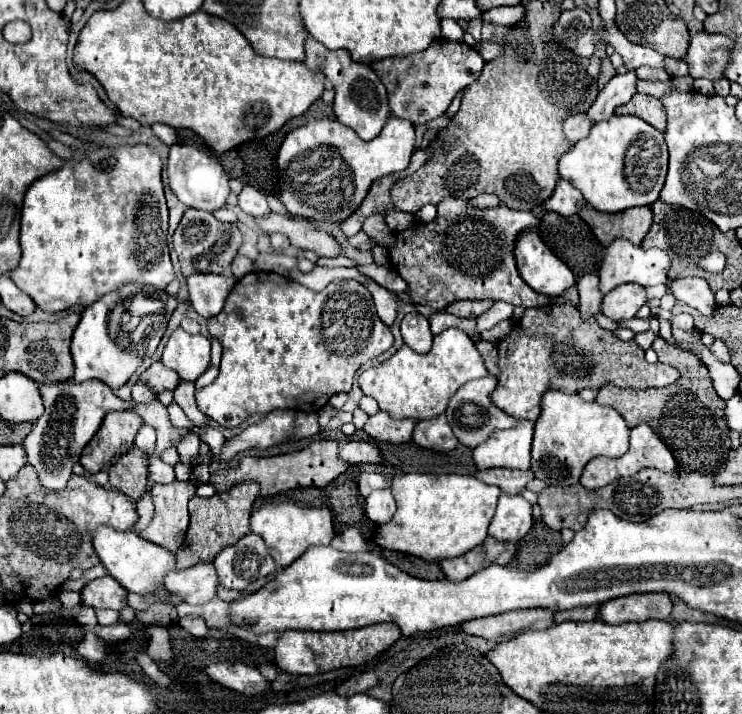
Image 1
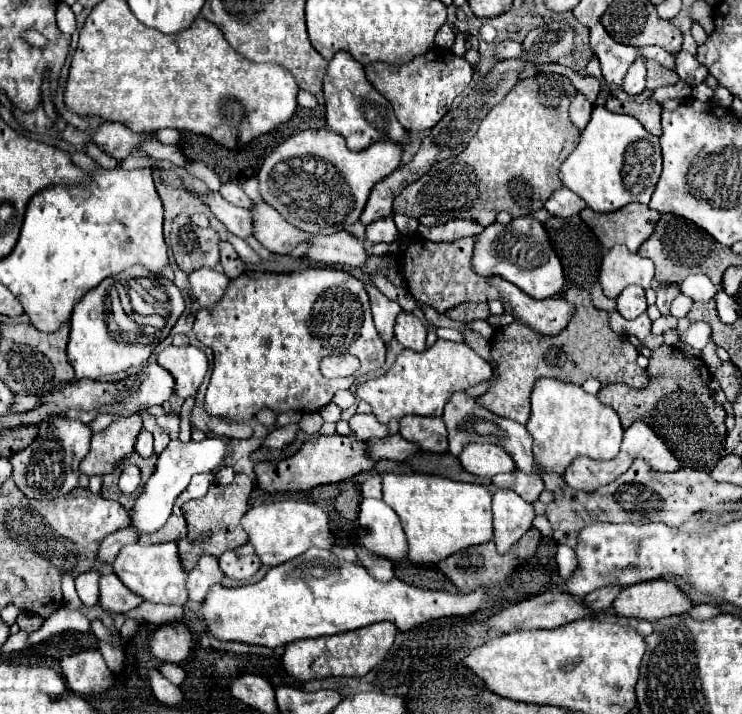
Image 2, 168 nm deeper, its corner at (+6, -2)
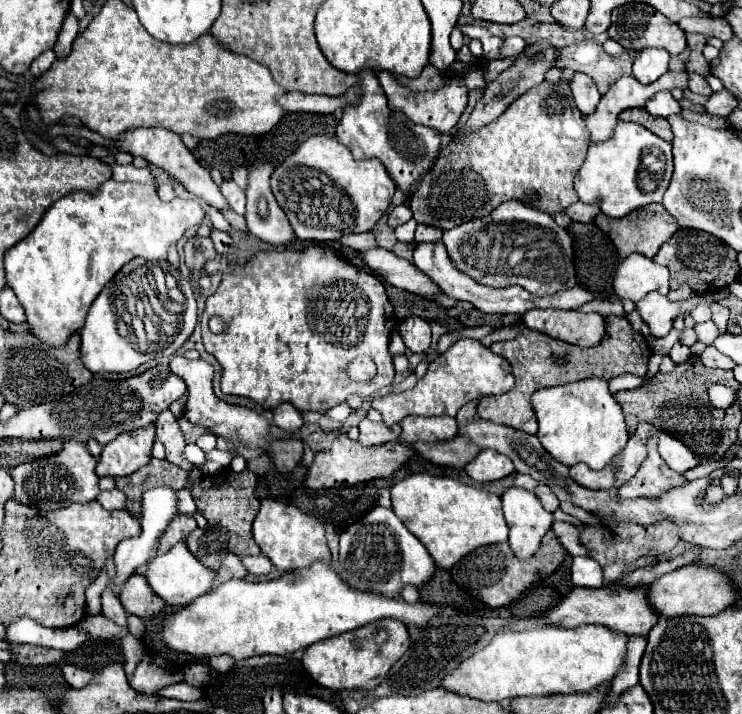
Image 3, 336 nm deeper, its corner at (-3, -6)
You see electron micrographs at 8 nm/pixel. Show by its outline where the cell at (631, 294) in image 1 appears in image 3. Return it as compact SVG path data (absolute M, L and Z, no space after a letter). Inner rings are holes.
M652 292L646 298L642 298L640 302L636 302L636 308L640 310L650 332L656 338L664 338L672 330L674 320L678 316L690 314L696 308L696 304L698 304L698 296L692 296L692 298L682 300L682 302L672 302L666 296Z

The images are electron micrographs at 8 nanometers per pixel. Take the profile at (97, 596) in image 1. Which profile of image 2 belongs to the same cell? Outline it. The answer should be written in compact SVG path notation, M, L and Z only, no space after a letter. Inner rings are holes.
M115 574L99 578L99 606L103 606L103 610L113 614L129 612L137 608L141 602L143 598L133 594L129 588L125 588Z

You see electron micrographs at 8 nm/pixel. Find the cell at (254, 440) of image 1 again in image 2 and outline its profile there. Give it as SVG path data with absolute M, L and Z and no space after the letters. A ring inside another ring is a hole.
M205 438L201 442L179 442L179 440L171 440L169 446L159 454L157 460L157 468L153 472L153 476L147 480L141 496L137 498L135 506L133 506L133 514L131 514L131 522L137 528L139 536L145 532L155 532L159 530L167 518L171 516L171 508L175 498L189 486L191 478L199 472L215 472L217 468L223 466L223 460L227 458L227 454L231 452L231 440L229 438Z

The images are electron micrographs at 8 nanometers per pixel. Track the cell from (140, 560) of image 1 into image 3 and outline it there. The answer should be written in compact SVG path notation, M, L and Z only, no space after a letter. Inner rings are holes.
M176 544L170 552L156 556L150 560L148 564L148 572L146 572L148 584L152 586L152 590L170 606L188 606L194 598L202 596L204 592L208 592L212 588L212 582L216 578L216 570L206 568L202 562L198 562L190 550L186 548L186 544Z

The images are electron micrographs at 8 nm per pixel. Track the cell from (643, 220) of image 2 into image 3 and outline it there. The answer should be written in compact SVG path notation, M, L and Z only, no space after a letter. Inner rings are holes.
M646 204L646 206L630 212L624 218L610 218L610 216L598 214L594 222L602 232L606 232L612 238L612 242L622 258L626 258L632 252L640 252L640 254L652 258L660 250L660 246L666 240L670 240L674 236L674 232L678 230L676 220L668 214L668 210L662 204Z

